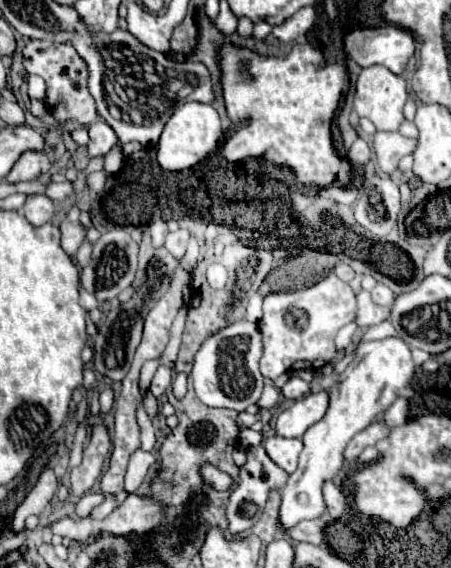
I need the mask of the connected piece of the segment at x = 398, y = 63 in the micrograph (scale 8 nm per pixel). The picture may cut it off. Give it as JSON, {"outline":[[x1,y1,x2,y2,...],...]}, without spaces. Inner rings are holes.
{"outline":[[386,25,386,27,378,27,378,29,352,29,344,35,344,51,360,67,384,65,394,75,402,75,408,59,414,55,414,39,406,29,396,27,396,25]]}

